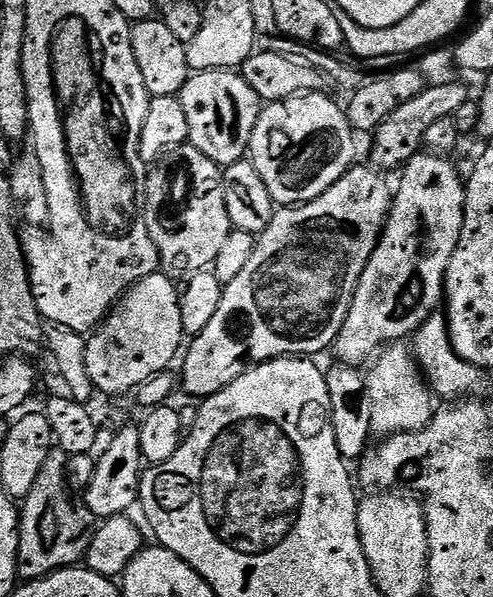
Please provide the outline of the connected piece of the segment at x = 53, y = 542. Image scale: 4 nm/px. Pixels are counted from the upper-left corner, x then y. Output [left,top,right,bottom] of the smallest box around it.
[19,448,97,580]

